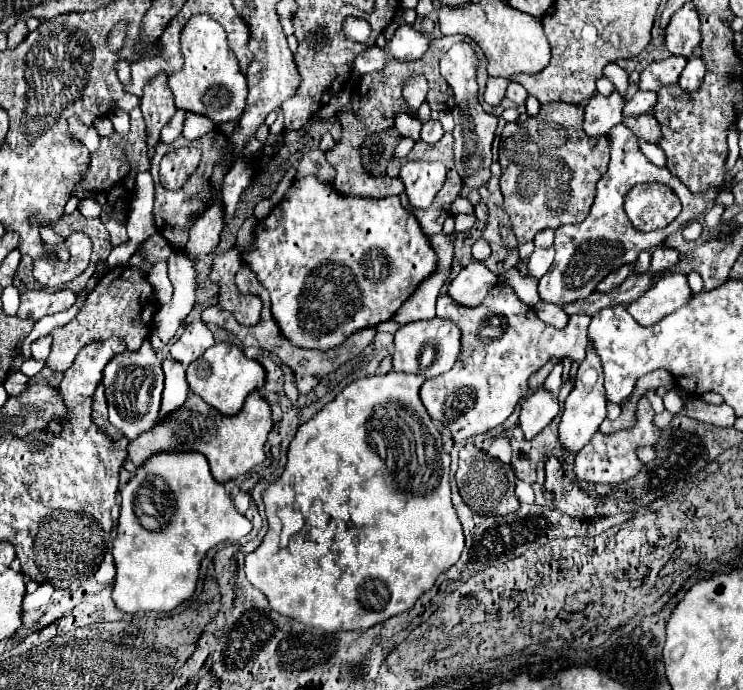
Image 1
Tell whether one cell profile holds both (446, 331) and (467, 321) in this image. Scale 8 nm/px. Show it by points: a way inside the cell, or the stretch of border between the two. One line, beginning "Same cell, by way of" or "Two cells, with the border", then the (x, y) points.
Two cells, with the border (426, 379), (434, 378), (450, 371), (454, 363), (456, 363), (461, 349), (461, 333), (458, 326), (453, 321), (437, 316)

